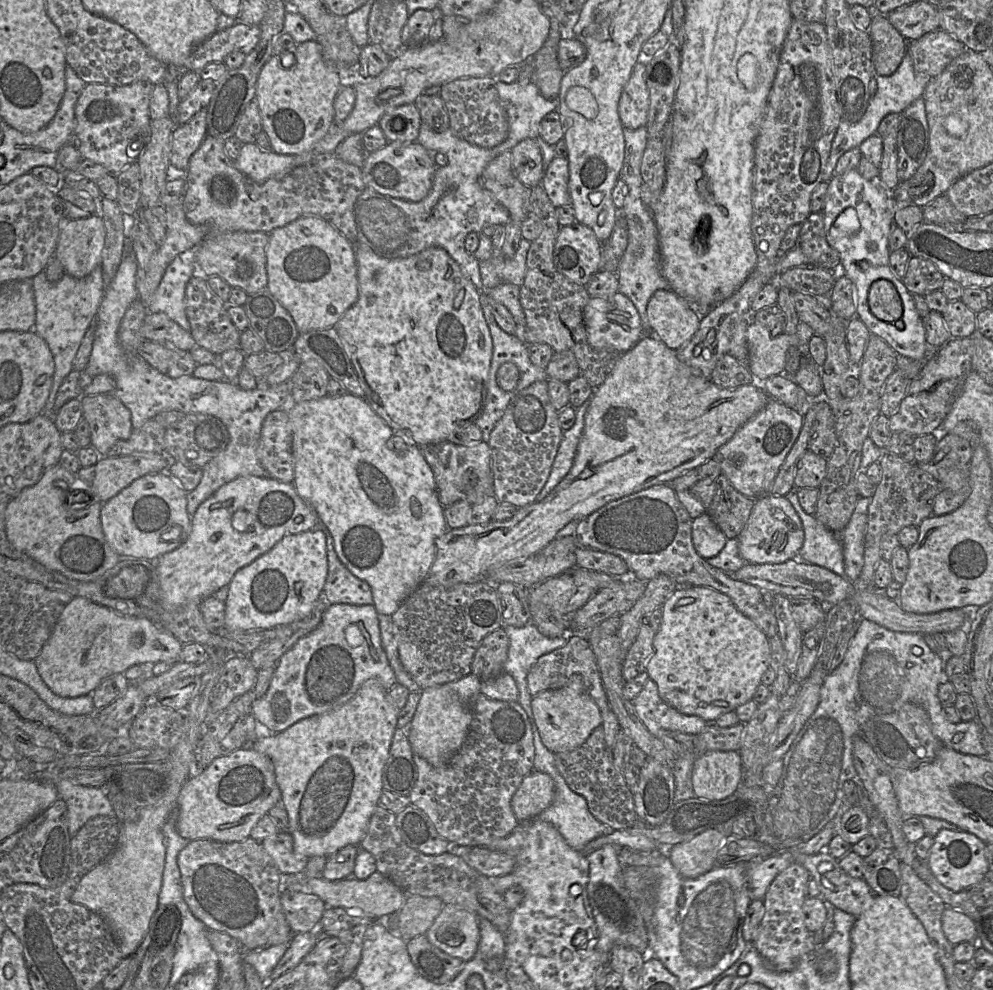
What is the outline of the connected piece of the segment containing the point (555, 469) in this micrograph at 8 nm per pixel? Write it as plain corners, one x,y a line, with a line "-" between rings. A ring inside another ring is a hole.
590,398
587,399
580,407
576,408
574,424
569,429
563,431
550,475
541,492
538,494
536,502
544,500
569,473
583,432
584,416
589,404

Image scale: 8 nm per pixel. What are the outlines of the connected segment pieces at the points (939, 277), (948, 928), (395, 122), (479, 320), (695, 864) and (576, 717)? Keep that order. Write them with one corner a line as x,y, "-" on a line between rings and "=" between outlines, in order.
911,257
902,281
912,295
926,296
930,292
941,289
944,279
945,276
933,262
=
945,906
941,924
945,937
953,946
962,942
971,942
977,945
974,921
966,914
=
411,103
388,110
377,125
381,126
389,142
410,143
418,140
421,124
419,109
=
355,244
358,299
333,326
336,329
352,366
364,389
365,400
371,408
394,431
409,434
415,444
424,446
447,441
449,436
468,425
475,424
487,396
487,384
492,358
492,338
479,301
479,289
463,273
460,265
443,248
430,247
405,258
388,259
377,255
370,247
=
708,829
688,841
671,846
667,855
682,877
697,878
717,866
717,852
725,838
720,831
=
580,675
570,677
561,688
545,690
532,696
531,709
541,741
553,753
579,747
602,724
600,709
587,692

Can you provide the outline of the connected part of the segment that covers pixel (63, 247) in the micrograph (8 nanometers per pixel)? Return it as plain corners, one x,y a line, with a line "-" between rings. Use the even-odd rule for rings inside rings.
92,215
79,219
63,219
61,234
54,252
66,274
76,278
89,275
95,267
102,264
102,251
105,245
106,230
101,217

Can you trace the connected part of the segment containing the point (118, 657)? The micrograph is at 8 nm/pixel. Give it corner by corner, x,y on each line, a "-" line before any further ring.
73,597
58,617
53,631
33,660
50,690
61,697
91,694
108,677
144,662
182,662
183,644
146,618
121,615
89,601

